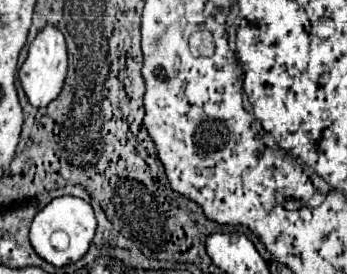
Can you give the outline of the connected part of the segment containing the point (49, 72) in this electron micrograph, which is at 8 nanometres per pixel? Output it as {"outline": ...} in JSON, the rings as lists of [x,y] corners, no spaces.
{"outline":[[[45,24],[45,28],[33,38],[27,58],[25,58],[23,66],[19,68],[19,80],[21,80],[21,86],[23,86],[29,102],[37,108],[45,108],[49,102],[53,102],[63,88],[65,74],[67,74],[65,38],[53,24]]]}

